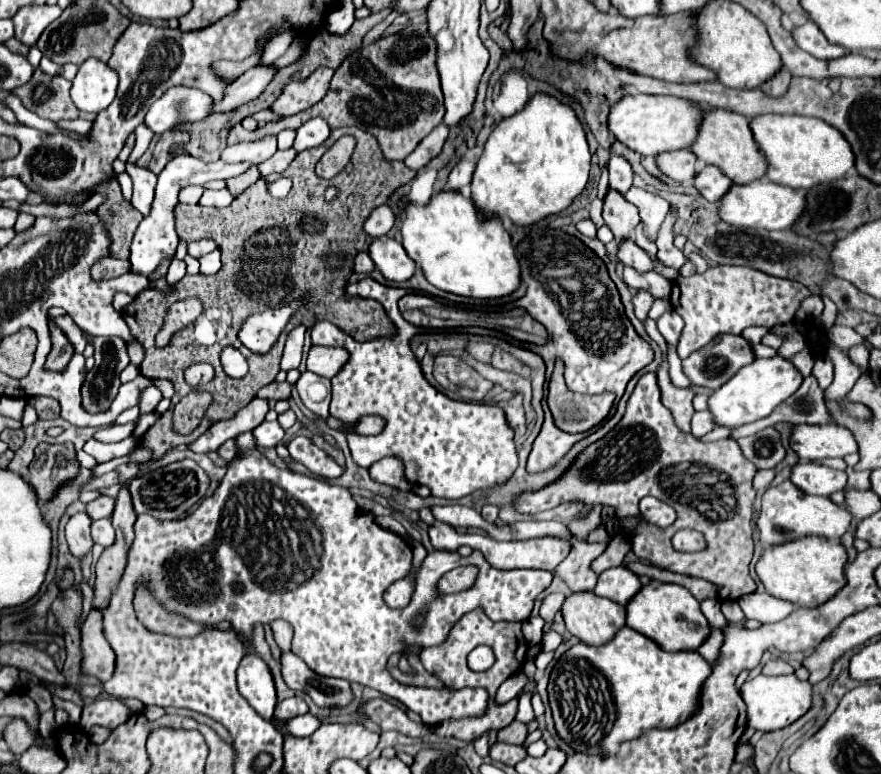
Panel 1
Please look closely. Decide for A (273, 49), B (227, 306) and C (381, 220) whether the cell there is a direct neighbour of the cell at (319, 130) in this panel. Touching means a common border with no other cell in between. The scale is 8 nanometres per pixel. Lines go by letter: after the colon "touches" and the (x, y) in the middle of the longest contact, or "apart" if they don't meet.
A: apart
B: touches (318, 145)
C: apart

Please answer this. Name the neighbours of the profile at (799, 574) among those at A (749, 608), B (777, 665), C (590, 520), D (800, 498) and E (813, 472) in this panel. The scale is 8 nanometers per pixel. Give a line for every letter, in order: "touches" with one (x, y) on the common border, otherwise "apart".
A: touches (781, 598)
B: apart
C: apart
D: touches (803, 537)
E: apart

